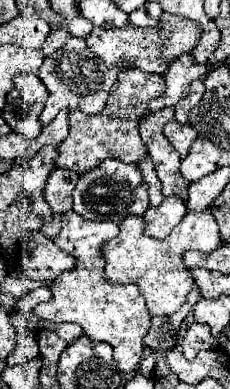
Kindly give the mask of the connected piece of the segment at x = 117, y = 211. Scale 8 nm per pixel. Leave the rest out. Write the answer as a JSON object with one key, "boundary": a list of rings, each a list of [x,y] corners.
{"boundary":[[[108,159],[98,167],[80,175],[74,191],[74,211],[84,219],[92,221],[114,221],[120,223],[130,215],[144,215],[148,201],[148,185],[142,179],[140,169],[134,163],[124,163],[120,159]]]}

